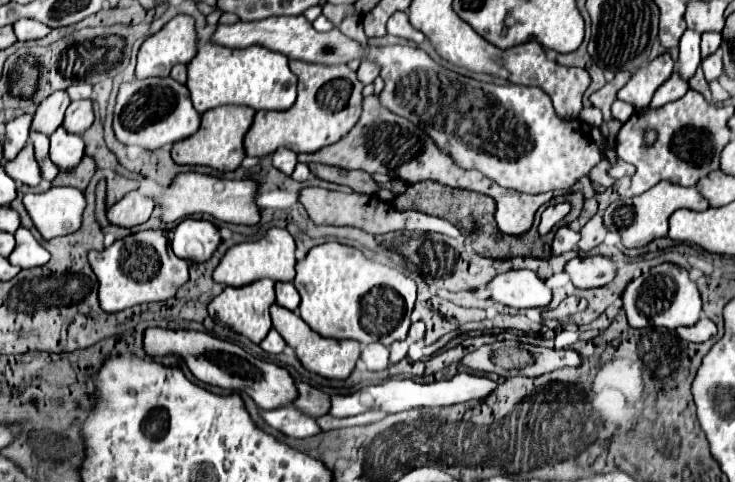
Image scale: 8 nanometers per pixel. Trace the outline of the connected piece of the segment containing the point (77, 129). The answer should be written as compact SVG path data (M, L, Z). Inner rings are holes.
M81 100L81 102L69 104L69 108L65 110L65 120L61 126L71 134L83 134L91 124L93 124L91 100Z

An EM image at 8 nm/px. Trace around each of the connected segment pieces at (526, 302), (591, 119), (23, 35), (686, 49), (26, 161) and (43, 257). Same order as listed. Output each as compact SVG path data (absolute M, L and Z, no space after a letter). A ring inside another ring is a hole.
M509 270L505 274L497 274L487 284L487 292L493 302L517 310L543 308L551 302L551 290L531 270Z
M595 106L583 108L583 110L579 112L579 118L581 118L583 122L591 124L591 126L601 126L601 122L603 122L603 118L601 118L601 110L595 108Z
M29 18L17 20L17 22L13 24L13 28L15 28L17 38L23 40L23 42L25 42L25 40L39 40L39 38L45 38L45 36L51 32L51 28L49 28L47 24L41 24L41 22L29 20Z
M687 30L681 36L681 42L679 42L679 60L677 60L677 70L675 72L683 80L689 80L695 74L695 70L699 68L699 64L701 64L699 42L701 42L701 34L699 32Z
M27 142L25 148L13 160L7 160L3 168L15 182L21 182L27 186L37 186L41 182L41 170L37 168L31 142Z
M19 228L15 232L15 250L9 256L9 262L21 268L35 268L43 266L51 256L49 252L33 238L33 234L27 228Z

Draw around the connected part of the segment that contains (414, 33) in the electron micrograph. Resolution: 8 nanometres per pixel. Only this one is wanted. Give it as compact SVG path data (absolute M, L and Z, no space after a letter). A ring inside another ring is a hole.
M395 12L395 14L389 18L389 22L387 22L387 32L393 34L393 36L399 36L399 38L417 42L417 44L425 40L425 36L409 24L409 18L407 18L405 12Z

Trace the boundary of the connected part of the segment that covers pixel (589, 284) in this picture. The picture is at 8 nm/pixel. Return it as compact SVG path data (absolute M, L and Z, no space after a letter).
M585 256L569 260L565 272L575 288L599 288L613 280L615 264L605 256Z

